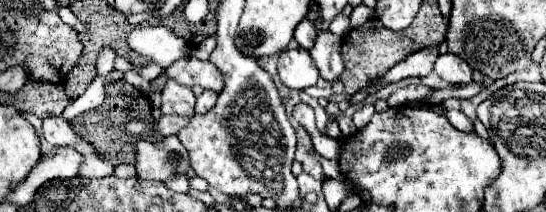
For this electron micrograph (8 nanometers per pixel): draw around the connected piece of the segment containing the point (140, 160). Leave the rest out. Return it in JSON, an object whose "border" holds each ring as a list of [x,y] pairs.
{"border":[[[167,136],[157,142],[137,142],[137,176],[141,180],[167,180],[173,174],[185,174],[189,154],[177,136]]]}

